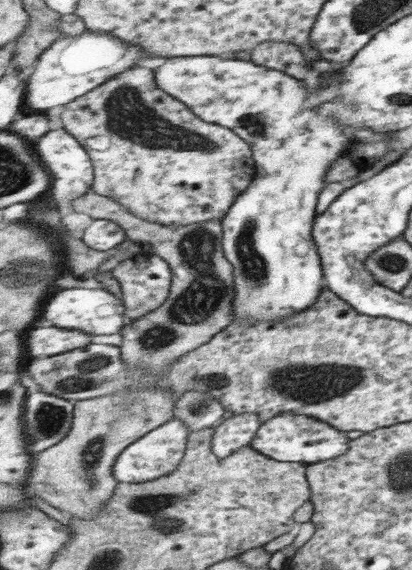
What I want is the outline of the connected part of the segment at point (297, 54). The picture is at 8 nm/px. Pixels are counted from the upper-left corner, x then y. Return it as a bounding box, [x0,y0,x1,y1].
[252,42,307,80]

